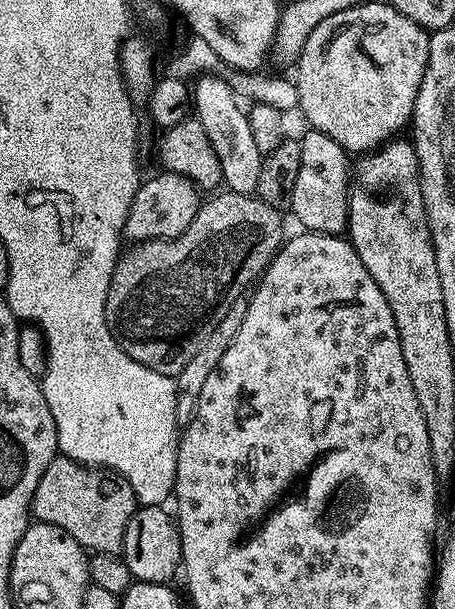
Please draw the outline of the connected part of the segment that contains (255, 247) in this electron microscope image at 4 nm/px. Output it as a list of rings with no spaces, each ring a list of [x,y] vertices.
[[[228,189],[222,190],[222,192],[222,195],[217,195],[214,199],[206,198],[202,202],[196,217],[191,221],[191,225],[183,233],[179,233],[179,237],[138,242],[136,245],[130,246],[133,248],[129,252],[126,250],[117,260],[117,267],[111,277],[111,285],[107,289],[107,325],[123,352],[129,354],[135,361],[139,361],[139,365],[147,365],[147,369],[155,369],[164,375],[176,377],[183,369],[183,365],[187,365],[187,361],[191,361],[191,357],[195,357],[195,353],[199,353],[203,341],[207,341],[207,337],[211,337],[211,333],[215,333],[219,321],[223,321],[223,317],[227,317],[227,309],[231,309],[231,305],[235,305],[235,301],[244,296],[265,274],[265,268],[273,260],[283,242],[283,234],[281,235],[282,212],[278,208],[267,205],[262,199],[258,199],[256,194],[240,195]]]

